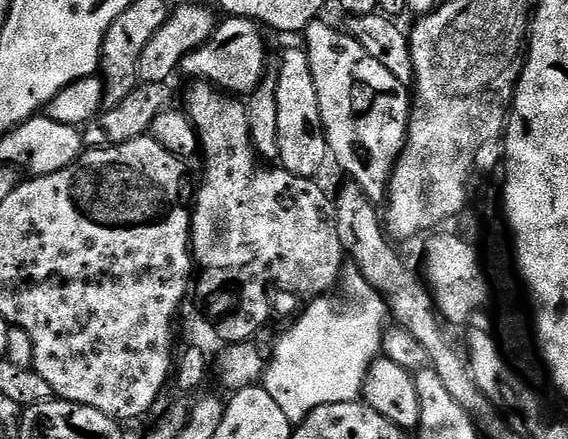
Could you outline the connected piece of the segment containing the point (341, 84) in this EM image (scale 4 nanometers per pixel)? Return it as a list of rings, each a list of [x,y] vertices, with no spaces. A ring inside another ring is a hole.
[[[317,20],[308,25],[306,31],[306,49],[308,59],[312,62],[314,82],[318,88],[318,104],[322,112],[324,137],[328,140],[331,157],[349,174],[351,181],[373,204],[385,201],[388,185],[396,164],[404,152],[404,144],[408,141],[408,123],[410,121],[410,105],[408,106],[408,90],[403,86],[401,75],[387,70],[381,62],[374,60],[363,42],[359,42],[347,32],[335,30],[327,26],[324,20]]]

